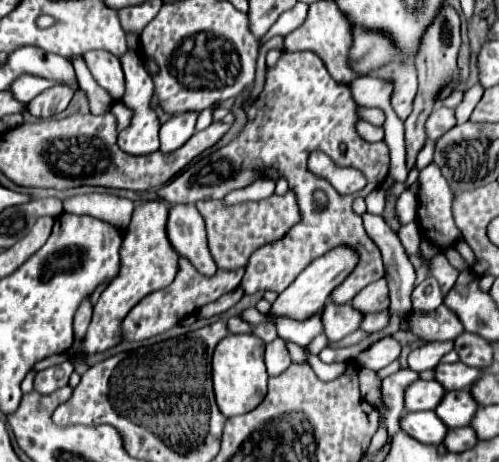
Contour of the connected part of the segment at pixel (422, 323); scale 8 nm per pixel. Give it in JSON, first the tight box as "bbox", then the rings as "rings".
{"bbox":[410,304,464,342],"rings":[[[444,304],[438,306],[438,310],[430,312],[430,314],[422,314],[422,312],[412,312],[410,316],[410,332],[414,332],[418,338],[422,340],[438,340],[438,342],[454,342],[454,338],[458,338],[458,334],[464,332],[462,322],[458,320],[458,316],[446,308]]]}

